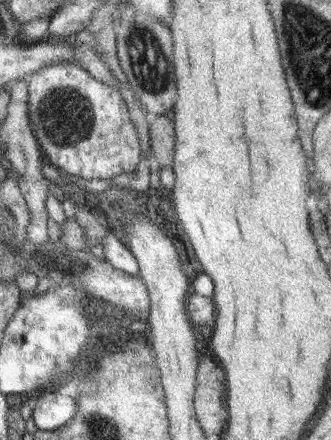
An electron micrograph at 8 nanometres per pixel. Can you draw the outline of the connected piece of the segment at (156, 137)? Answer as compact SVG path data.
M170 114L151 117L150 143L160 167L172 165L175 150L174 123Z

